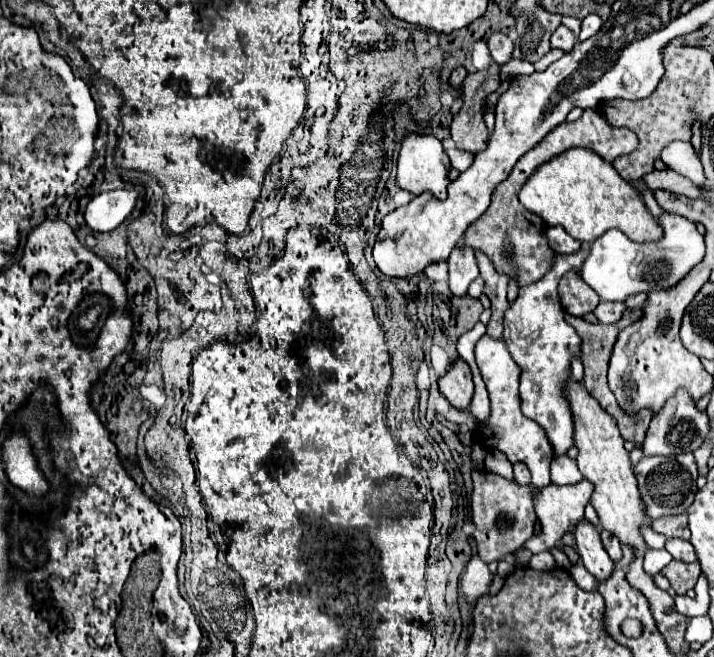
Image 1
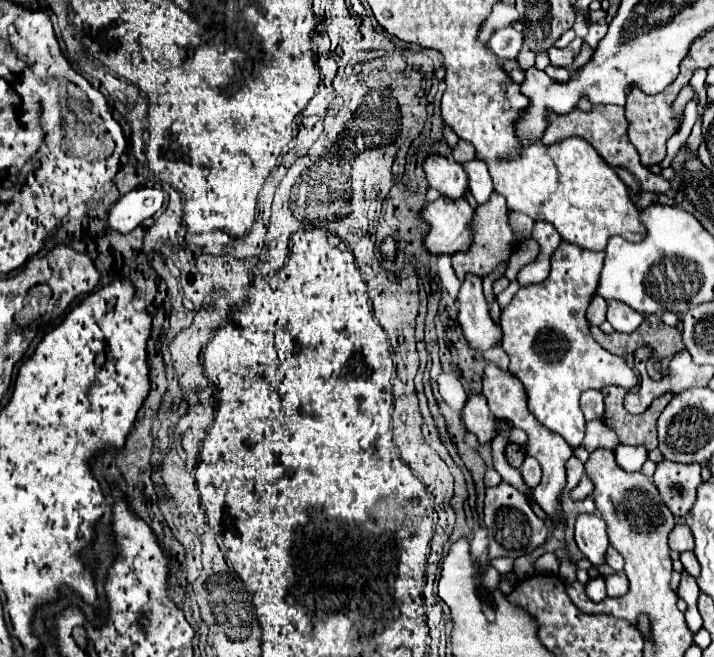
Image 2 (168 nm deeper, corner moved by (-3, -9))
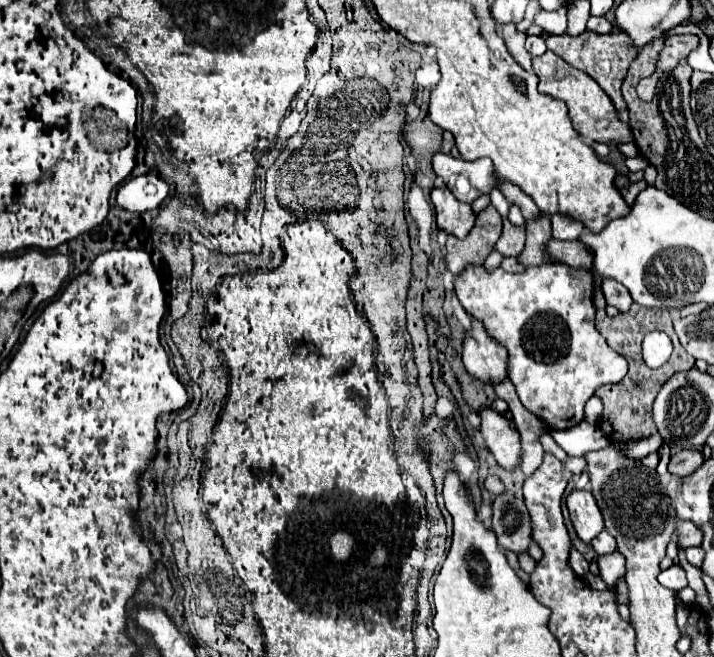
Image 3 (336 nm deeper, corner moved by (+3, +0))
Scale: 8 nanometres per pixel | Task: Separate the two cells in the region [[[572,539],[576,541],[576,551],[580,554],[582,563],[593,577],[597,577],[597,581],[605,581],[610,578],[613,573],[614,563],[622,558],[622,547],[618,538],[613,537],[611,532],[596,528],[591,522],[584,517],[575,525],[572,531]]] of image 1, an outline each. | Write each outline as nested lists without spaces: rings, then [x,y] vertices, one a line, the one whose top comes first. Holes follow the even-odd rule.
[[[584,517],[575,525],[572,539],[576,541],[576,551],[582,563],[597,581],[605,581],[613,573],[614,563],[604,546],[600,536],[601,528],[596,528]]]
[[[605,530],[600,531],[600,536],[602,539],[602,546],[604,546],[605,551],[607,551],[609,558],[613,560],[613,563],[618,562],[620,558],[622,558],[622,544],[618,538],[613,537],[613,534],[611,534],[611,532]]]

